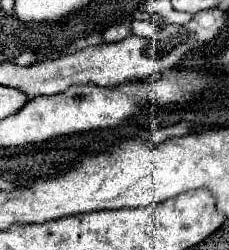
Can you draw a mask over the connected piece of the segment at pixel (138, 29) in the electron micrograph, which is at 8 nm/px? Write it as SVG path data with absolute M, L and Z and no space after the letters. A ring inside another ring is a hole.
M132 20L132 34L140 36L152 36L158 32L158 26L154 26L150 20Z

